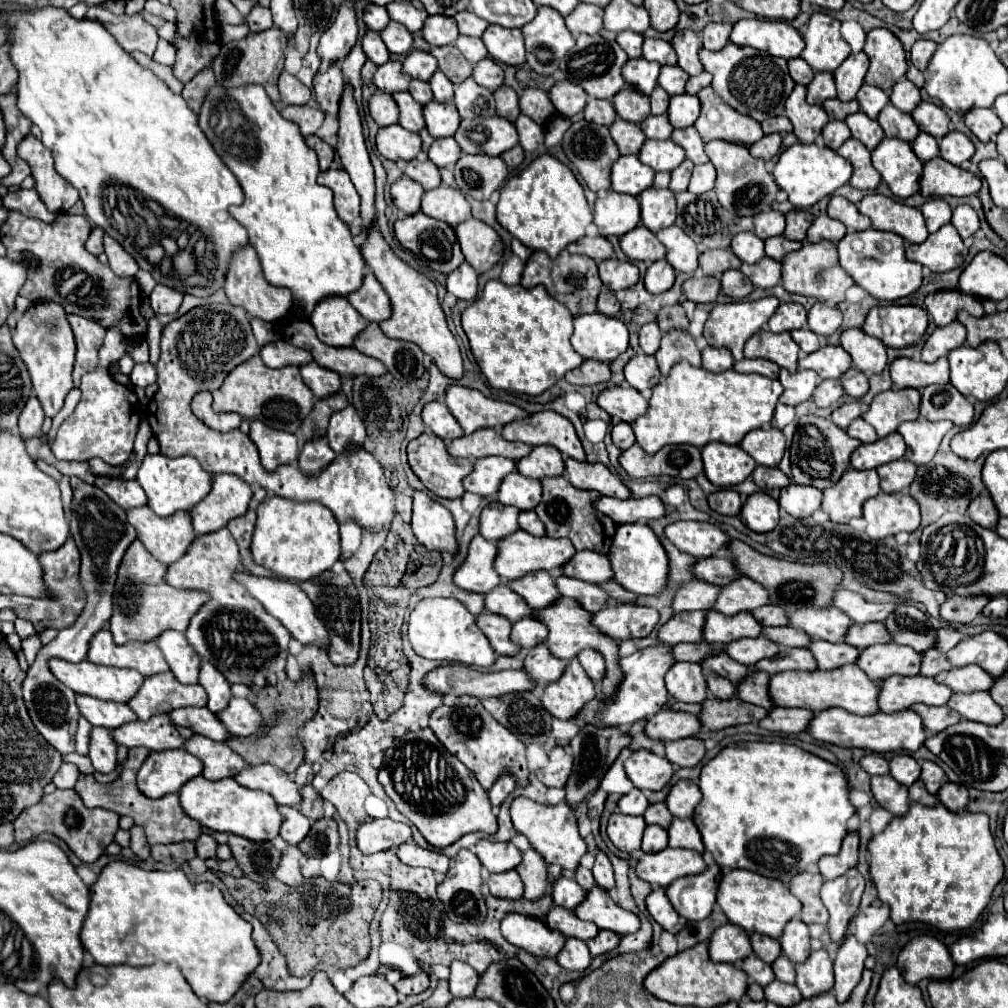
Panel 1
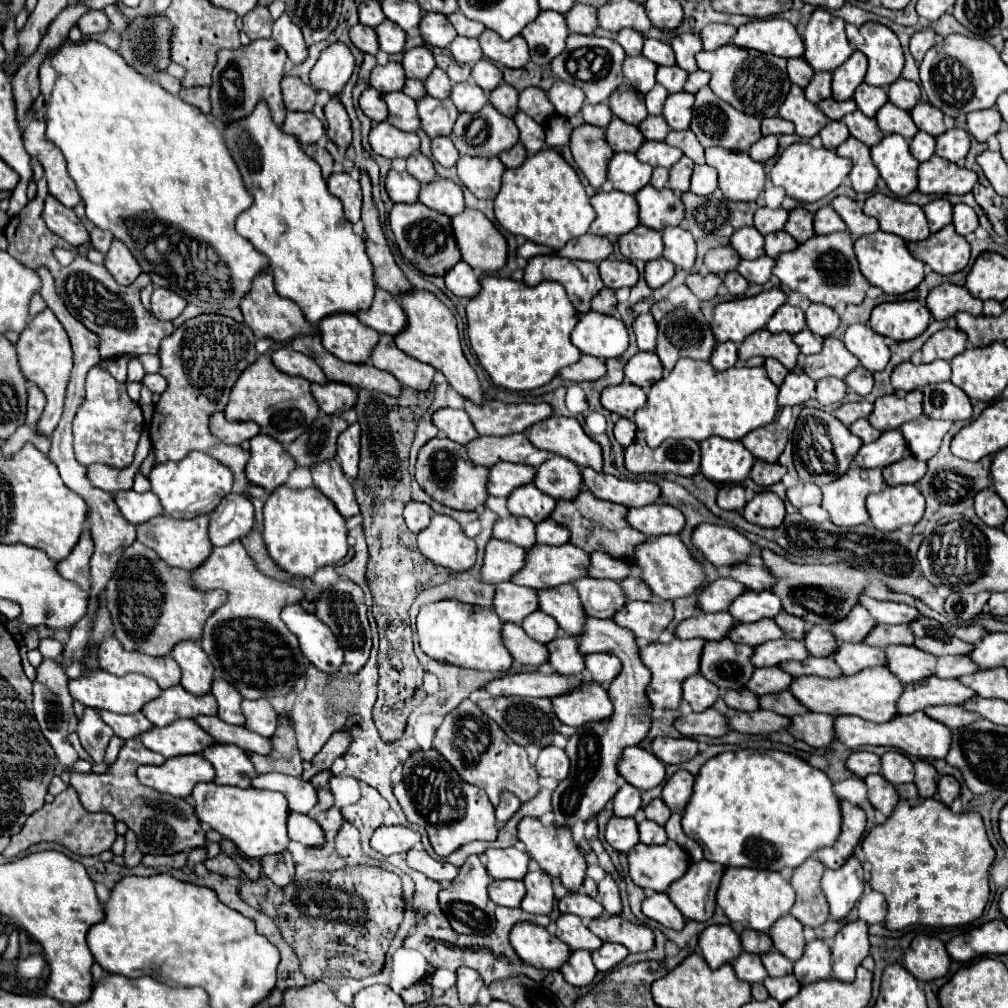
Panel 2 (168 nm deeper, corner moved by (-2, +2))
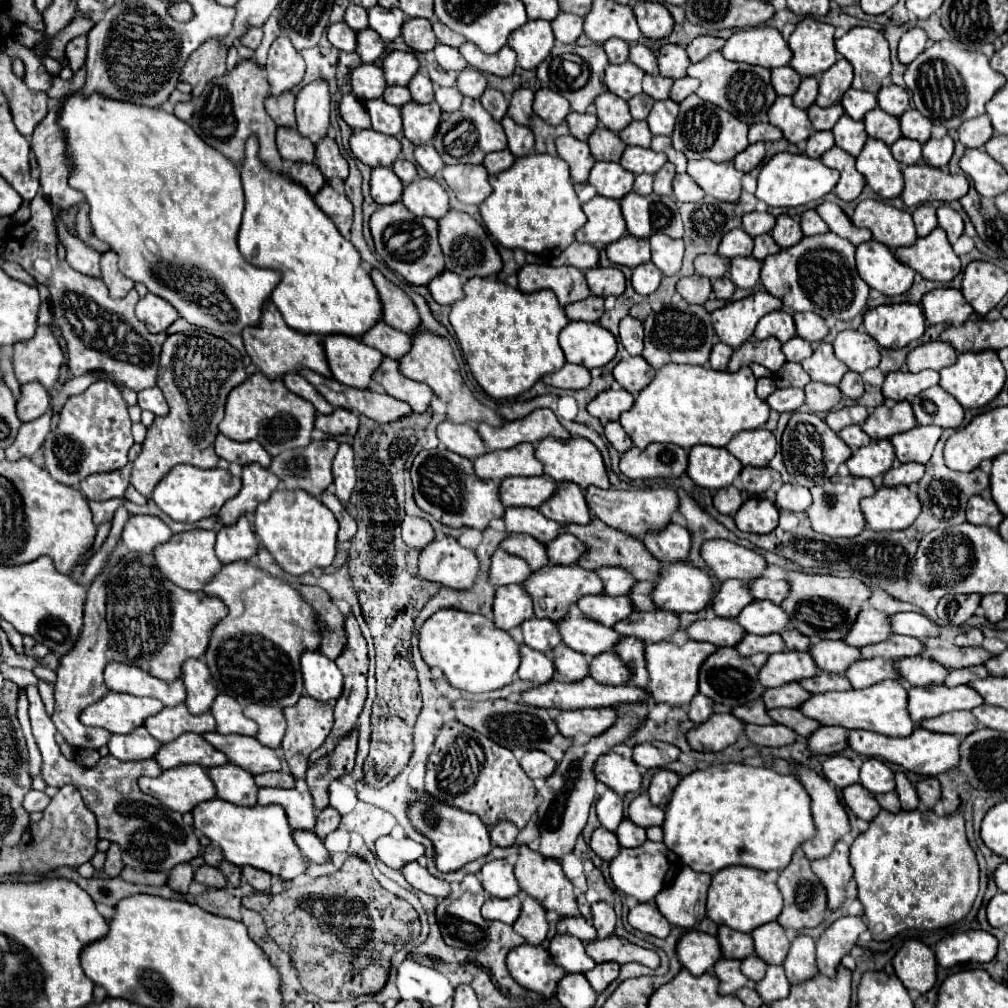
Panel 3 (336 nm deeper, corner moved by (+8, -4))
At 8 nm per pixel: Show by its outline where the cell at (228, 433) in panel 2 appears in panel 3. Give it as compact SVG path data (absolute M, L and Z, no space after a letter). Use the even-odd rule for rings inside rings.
M218 433L216 441L214 441L214 451L216 451L218 457L222 457L222 459L226 459L230 463L246 465L246 463L254 463L256 461L262 467L270 465L270 455L256 441L238 443L238 441L226 439L222 433Z

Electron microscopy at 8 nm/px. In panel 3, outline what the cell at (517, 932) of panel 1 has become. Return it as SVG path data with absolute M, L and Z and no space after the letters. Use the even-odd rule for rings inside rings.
M528 943L518 945L508 953L506 965L510 975L522 987L528 987L530 991L536 991L544 997L552 997L556 993L556 985L566 973L554 963L554 959L550 959L542 945L534 947Z

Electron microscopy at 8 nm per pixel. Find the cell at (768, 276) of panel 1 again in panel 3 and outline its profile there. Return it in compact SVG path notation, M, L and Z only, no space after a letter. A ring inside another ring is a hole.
M736 257L730 265L730 277L740 289L754 289L760 281L760 261L754 257Z

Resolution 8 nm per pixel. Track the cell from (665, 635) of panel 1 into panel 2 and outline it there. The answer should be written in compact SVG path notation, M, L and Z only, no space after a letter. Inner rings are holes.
M728 611L720 613L700 613L698 617L690 617L682 621L676 629L676 637L680 639L692 639L702 637L708 641L720 641L728 637L728 633L734 629L736 621Z

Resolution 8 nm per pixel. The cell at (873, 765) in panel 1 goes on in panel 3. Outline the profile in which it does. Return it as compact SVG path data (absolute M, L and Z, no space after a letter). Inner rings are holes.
M844 755L828 757L822 769L824 769L824 777L842 789L860 781L860 769Z

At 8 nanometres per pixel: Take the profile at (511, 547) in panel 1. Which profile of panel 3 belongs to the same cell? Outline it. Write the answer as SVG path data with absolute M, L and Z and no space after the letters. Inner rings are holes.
M546 565L538 571L534 571L524 583L522 589L532 597L534 601L534 615L546 617L552 621L558 621L564 617L570 603L576 603L578 597L588 593L602 593L602 581L594 571L586 571L578 565Z

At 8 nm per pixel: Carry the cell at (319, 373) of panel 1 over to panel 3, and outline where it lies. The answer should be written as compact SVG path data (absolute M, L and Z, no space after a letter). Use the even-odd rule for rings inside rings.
M338 407L330 415L316 413L316 427L330 435L340 435L340 433L354 435L354 431L358 429L358 417L356 413Z

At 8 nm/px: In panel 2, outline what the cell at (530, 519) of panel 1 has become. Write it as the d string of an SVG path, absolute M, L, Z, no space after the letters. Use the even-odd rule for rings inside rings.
M546 519L542 523L536 525L536 539L540 545L566 545L568 541L568 529L564 529L564 525Z

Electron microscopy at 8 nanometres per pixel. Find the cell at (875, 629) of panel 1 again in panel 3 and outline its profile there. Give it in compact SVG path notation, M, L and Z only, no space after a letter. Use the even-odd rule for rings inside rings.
M892 635L890 639L874 645L866 645L860 649L862 657L882 657L882 659L896 659L896 657L914 657L922 653L922 641L906 635Z

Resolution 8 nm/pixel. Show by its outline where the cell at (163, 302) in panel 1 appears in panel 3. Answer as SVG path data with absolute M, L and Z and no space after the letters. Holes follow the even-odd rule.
M148 293L138 301L136 317L146 325L150 333L162 333L178 319L178 311L162 297Z

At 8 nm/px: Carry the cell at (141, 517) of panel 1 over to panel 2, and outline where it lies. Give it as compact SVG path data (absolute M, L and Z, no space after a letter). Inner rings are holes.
M162 515L162 517L156 517L156 519L140 525L136 529L136 535L138 535L140 543L154 549L158 553L158 557L164 559L168 565L184 569L184 571L200 567L208 559L208 553L212 553L212 543L208 539L208 517L206 515L194 517L190 521L184 521L184 519L178 521L178 519Z

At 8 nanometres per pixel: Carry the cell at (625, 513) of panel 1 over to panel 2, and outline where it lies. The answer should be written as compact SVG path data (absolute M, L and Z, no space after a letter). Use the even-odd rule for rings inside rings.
M654 503L640 509L630 509L628 523L634 529L642 531L646 537L658 537L660 533L678 535L686 525L686 517L682 515L680 509L672 505Z

